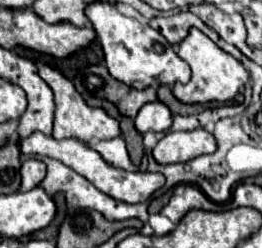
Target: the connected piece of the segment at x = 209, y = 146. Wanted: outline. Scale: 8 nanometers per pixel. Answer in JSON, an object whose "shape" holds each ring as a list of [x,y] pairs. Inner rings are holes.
{"shape":[[[193,129],[193,131],[169,131],[165,133],[159,143],[153,149],[153,157],[157,163],[187,163],[199,155],[213,153],[217,149],[217,141],[213,133],[205,129]]]}

